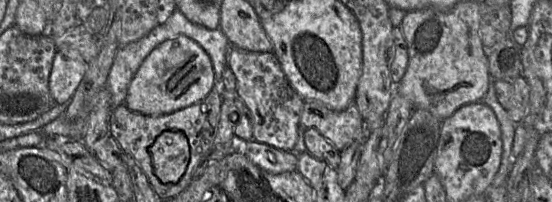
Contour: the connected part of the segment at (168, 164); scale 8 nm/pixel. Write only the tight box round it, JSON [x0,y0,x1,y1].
[151,131,190,183]

